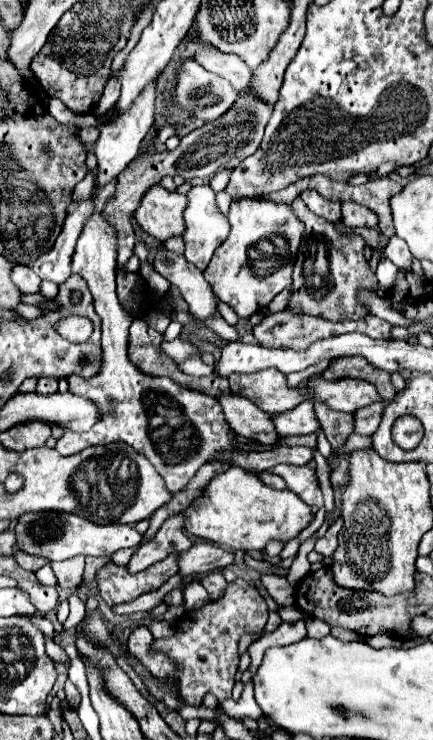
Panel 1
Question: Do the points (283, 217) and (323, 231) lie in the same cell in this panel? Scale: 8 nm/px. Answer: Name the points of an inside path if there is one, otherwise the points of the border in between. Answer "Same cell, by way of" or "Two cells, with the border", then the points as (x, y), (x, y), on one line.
Two cells, with the border (291, 205), (299, 220), (305, 223), (305, 233), (303, 234), (302, 244), (299, 246), (295, 260), (292, 285)

